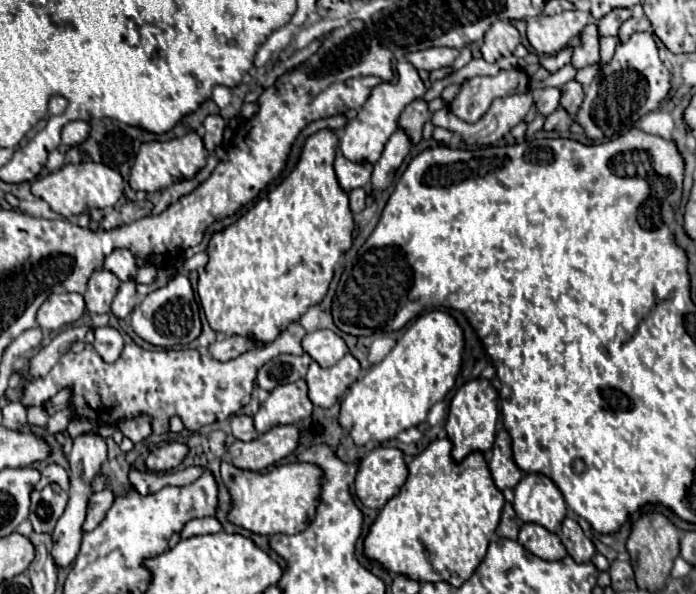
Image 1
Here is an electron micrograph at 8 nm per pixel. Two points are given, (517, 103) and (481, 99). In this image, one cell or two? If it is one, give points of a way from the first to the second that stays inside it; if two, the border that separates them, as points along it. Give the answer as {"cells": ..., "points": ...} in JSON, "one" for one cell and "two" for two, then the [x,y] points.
{"cells":"two","points":[[449,107],[450,112],[455,114],[460,120],[474,123],[486,114],[496,98],[514,94]]}

